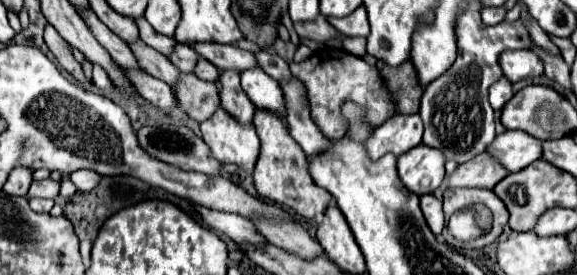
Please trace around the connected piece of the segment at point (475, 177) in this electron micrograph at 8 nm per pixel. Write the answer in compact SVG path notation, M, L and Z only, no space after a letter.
M477 155L469 163L457 167L453 175L447 177L447 187L483 187L493 189L509 171L493 155Z

